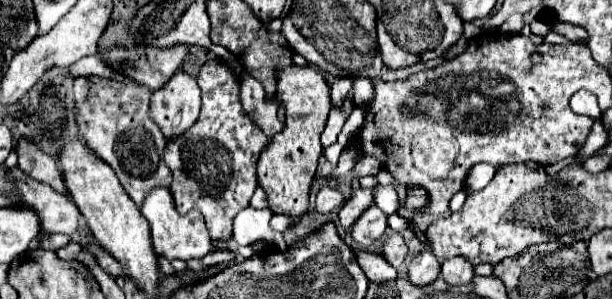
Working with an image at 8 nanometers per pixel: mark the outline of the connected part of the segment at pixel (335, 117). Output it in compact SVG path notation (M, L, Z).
M346 101L346 105L342 105L342 109L332 109L330 111L330 117L328 117L328 123L326 123L326 129L322 133L322 147L330 147L332 143L336 143L336 137L338 133L342 131L348 115L352 113L352 103Z

